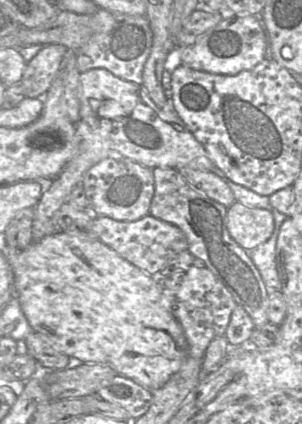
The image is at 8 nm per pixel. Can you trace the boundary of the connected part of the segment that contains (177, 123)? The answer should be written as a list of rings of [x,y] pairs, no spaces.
[[[92,68],[80,72],[80,119],[76,123],[77,151],[62,172],[53,179],[37,205],[33,209],[33,220],[50,221],[67,201],[72,189],[81,184],[87,170],[102,159],[111,155],[121,155],[148,167],[175,168],[189,167],[213,172],[215,167],[206,150],[185,127],[175,111],[163,111],[149,97],[142,84],[121,79],[104,68]]]

